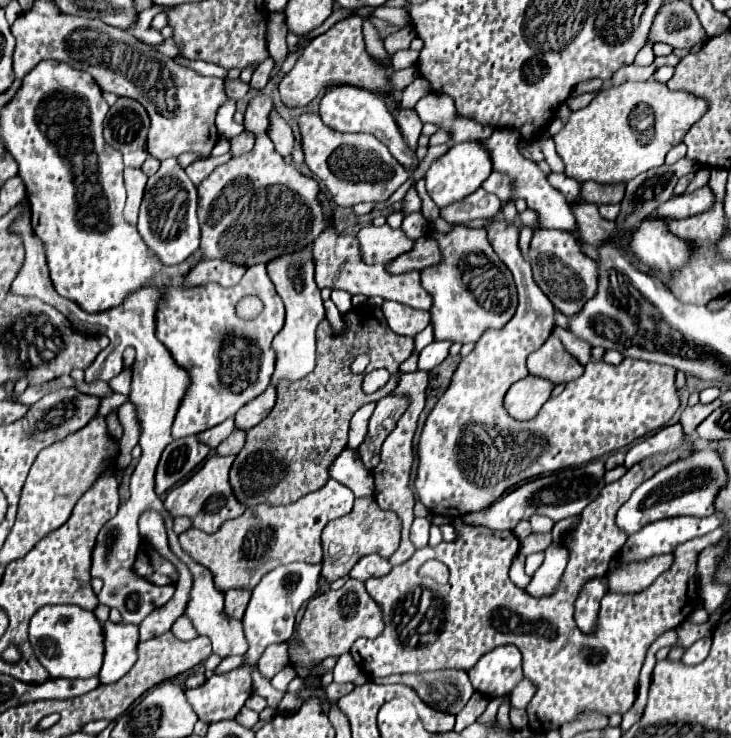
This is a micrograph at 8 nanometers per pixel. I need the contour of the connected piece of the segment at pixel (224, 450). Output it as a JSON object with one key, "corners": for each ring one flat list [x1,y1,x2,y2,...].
{"corners":[[233,430,233,434,221,446,217,446,215,452,219,456,235,456,243,448,243,444,245,444,245,432,243,430]]}

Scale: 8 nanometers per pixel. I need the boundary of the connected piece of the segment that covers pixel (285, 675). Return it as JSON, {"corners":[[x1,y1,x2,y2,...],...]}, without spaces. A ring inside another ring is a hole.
{"corners":[[285,666,281,672,277,672,273,678,271,678,271,686,281,690,281,692,287,692,287,684,295,678,295,672,291,666]]}

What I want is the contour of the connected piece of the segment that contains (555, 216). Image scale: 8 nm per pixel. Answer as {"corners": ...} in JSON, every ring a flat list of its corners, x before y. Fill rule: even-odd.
{"corners":[[497,128,493,130,493,134,485,140,481,140,481,144,485,146,485,150,491,156,493,162,493,170,495,172,505,172,511,180,513,180,513,200,517,198,525,198,529,208,535,208,539,212,539,220,543,228,559,228,559,230,567,230,567,232,575,232,575,218,567,206,565,196,561,196,561,192,557,192,545,178,545,174,537,168,535,162,527,160,525,156,521,156,517,144,519,144,519,134,513,128]]}

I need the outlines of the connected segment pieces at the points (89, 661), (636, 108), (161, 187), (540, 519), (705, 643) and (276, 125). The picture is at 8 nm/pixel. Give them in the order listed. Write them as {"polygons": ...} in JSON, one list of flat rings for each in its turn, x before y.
{"polygons":[[[45,606,29,622,29,642,53,678,91,678,103,664,103,630,93,612,79,606]],[[647,80,647,82,625,82,621,86,603,88,597,98,581,108,571,112,569,122,563,132,553,136,557,154,565,162,565,174,577,182,599,182,599,184,627,184,633,176,639,176,651,168,657,168,665,162,665,154,683,142,683,136,693,126,693,122,703,116,707,104,701,98,691,96,689,92,673,92,665,84]],[[175,158,161,162,161,168,153,176,149,176,145,196,141,202,137,230,141,232,141,238,145,240,149,250,155,252,165,266,177,266,185,262,185,258,189,258,195,250,199,250,201,230,195,210,197,188,187,178,185,170,177,164]],[[531,516,529,518,531,526,533,526,533,532,535,534,549,534,553,530,553,520,549,520,547,516]],[[701,638,701,640,697,640,697,644,693,644,691,648,687,648,687,650,685,650,685,654,683,654,681,662,683,662,683,664,687,664,687,666,699,664,699,662,703,662,703,660,707,658,709,648,711,648,711,638]],[[273,110,269,116,269,130,267,130,269,138,275,144,275,150,283,156,283,158,291,158,293,154,293,146,295,146,295,136,291,132,291,128,287,126,287,122]]]}

